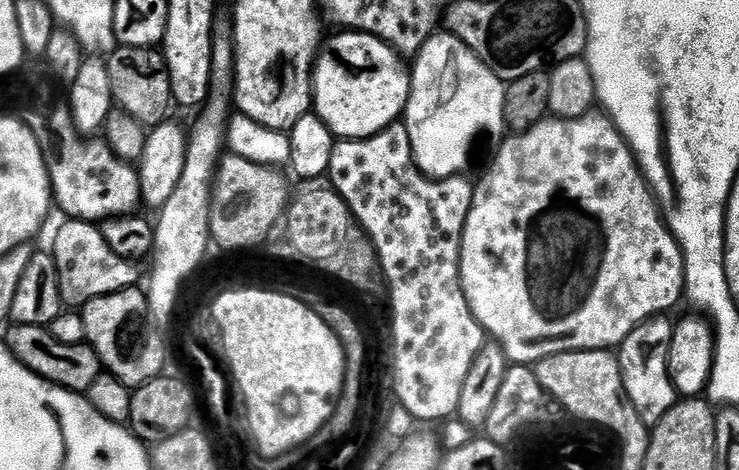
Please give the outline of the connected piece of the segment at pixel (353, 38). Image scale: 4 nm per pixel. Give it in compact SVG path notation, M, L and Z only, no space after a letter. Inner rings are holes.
M355 30L337 33L316 57L312 73L314 112L324 119L333 136L364 142L403 117L412 93L412 74L401 53L384 40Z

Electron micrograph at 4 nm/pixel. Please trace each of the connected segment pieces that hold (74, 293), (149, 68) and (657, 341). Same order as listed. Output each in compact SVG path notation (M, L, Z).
M69 219L56 232L56 241L50 246L50 253L56 260L57 277L60 280L60 294L69 309L80 310L94 298L137 287L137 265L110 250L110 242L95 223L86 220Z
M117 47L115 51L107 57L108 73L111 76L112 95L115 103L120 104L125 113L133 116L139 123L145 126L155 126L165 123L169 119L168 111L174 108L172 99L172 83L170 82L170 74L168 73L168 63L164 60L163 51L151 48L126 48Z
M661 314L642 321L618 348L624 391L629 404L636 407L636 413L645 426L655 426L678 402L676 386L668 370L674 329L673 321L668 319L667 315Z

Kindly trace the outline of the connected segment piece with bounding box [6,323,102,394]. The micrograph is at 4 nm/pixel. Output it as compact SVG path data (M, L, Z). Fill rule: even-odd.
M13 323L6 337L8 348L34 374L38 374L51 384L57 384L68 392L87 393L102 375L100 355L92 345L83 342L67 344L60 342L47 327L38 325L20 325Z

